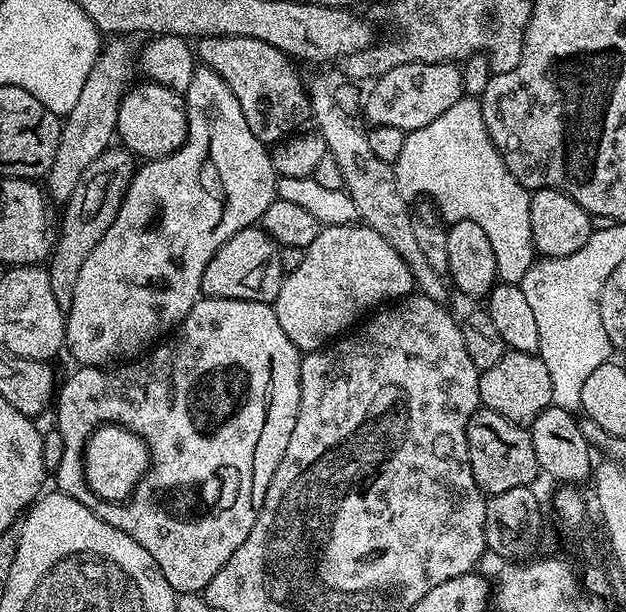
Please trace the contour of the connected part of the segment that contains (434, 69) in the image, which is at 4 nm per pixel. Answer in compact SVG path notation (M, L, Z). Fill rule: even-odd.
M446 61L445 63L405 63L393 67L383 77L378 78L366 90L365 100L363 103L362 116L368 117L371 125L380 125L381 127L401 127L405 131L420 129L425 127L425 123L433 123L437 115L442 115L444 111L449 111L453 103L457 103L465 96L463 84L461 83L461 68L458 64Z

